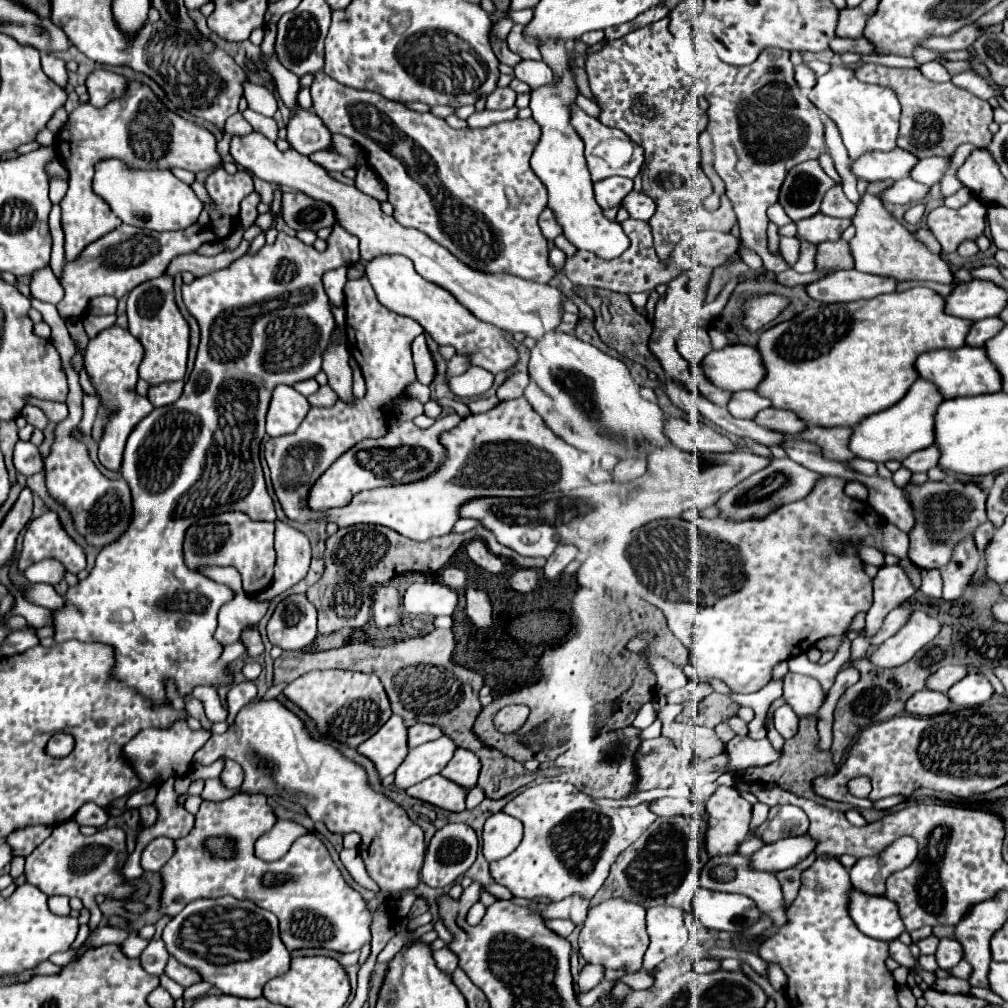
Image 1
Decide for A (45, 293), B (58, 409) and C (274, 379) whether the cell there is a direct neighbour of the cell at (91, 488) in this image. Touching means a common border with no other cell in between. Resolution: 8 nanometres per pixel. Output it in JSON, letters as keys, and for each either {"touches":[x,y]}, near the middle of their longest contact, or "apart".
{"A":{"touches":[45,302]},"B":{"touches":[67,415]},"C":{"touches":[130,518]}}

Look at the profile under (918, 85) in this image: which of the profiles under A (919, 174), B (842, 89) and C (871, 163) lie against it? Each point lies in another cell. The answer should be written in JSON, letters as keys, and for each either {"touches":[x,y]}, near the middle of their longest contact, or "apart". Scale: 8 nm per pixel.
{"A":{"touches":[934,156]},"B":{"touches":[895,96]},"C":{"touches":[908,151]}}

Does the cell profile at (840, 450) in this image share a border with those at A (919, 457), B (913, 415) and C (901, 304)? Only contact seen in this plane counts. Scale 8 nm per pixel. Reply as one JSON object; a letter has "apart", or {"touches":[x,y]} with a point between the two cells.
{"A":"apart","B":{"touches":[848,443]},"C":{"touches":[832,426]}}

